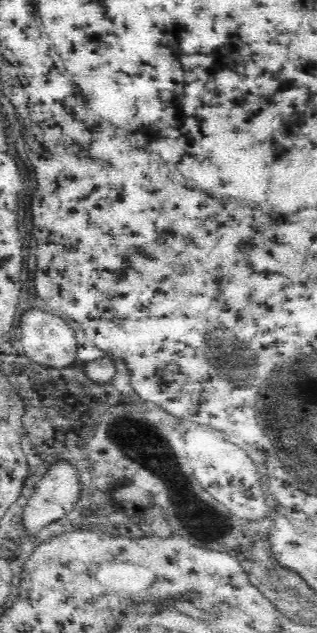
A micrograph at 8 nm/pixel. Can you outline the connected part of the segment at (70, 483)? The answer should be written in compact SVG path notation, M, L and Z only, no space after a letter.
M58 462L52 466L38 482L36 494L24 508L24 526L28 526L28 530L40 530L44 522L54 522L56 518L68 514L76 502L76 490L80 490L80 482L76 482L76 470L72 470L68 462Z

